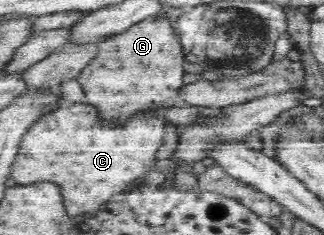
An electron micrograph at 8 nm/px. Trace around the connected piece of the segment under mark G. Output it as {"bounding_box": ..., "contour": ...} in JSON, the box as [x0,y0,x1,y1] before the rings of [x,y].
{"bounding_box":[75,20,186,126],"contour":[[[142,20],[133,26],[129,26],[125,32],[107,37],[99,45],[96,58],[83,67],[83,70],[79,72],[75,79],[87,96],[87,104],[97,108],[101,124],[123,126],[137,114],[157,114],[153,110],[165,108],[163,112],[166,112],[167,109],[173,109],[173,106],[179,108],[182,104],[180,94],[182,88],[186,85],[183,82],[186,74],[183,63],[186,60],[183,60],[185,55],[181,52],[179,40],[175,38],[175,32],[173,32],[173,28],[167,20]]]}

